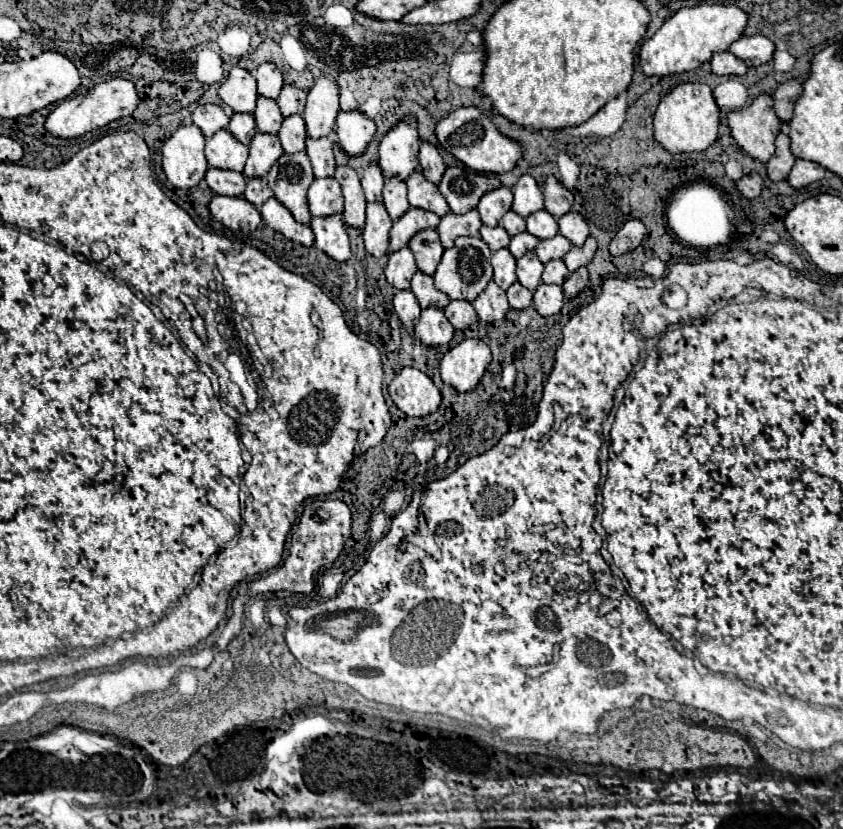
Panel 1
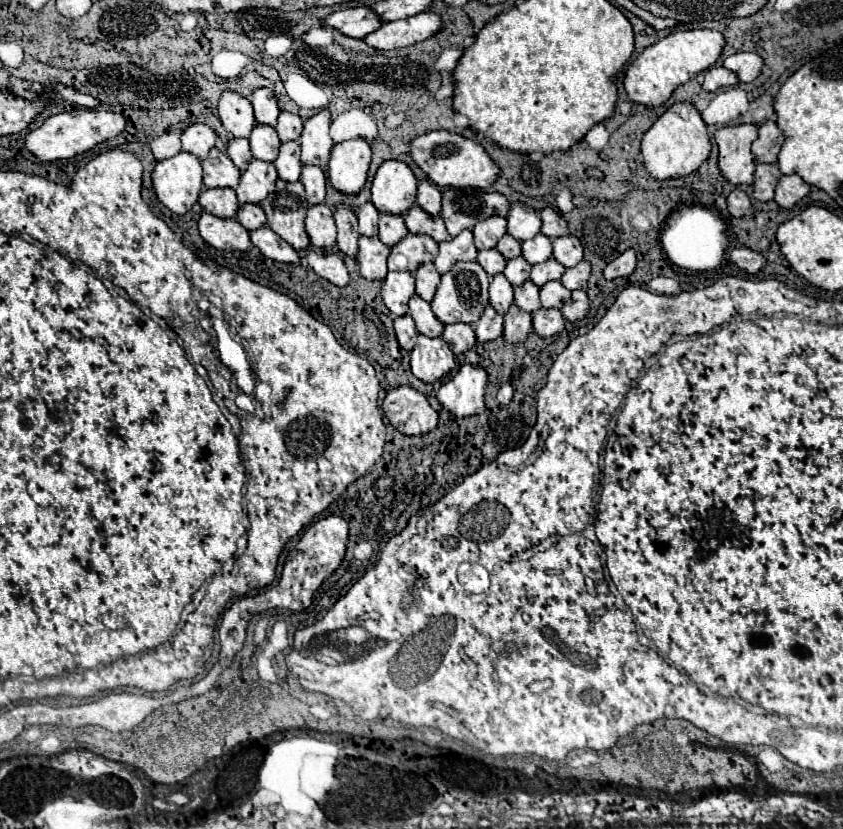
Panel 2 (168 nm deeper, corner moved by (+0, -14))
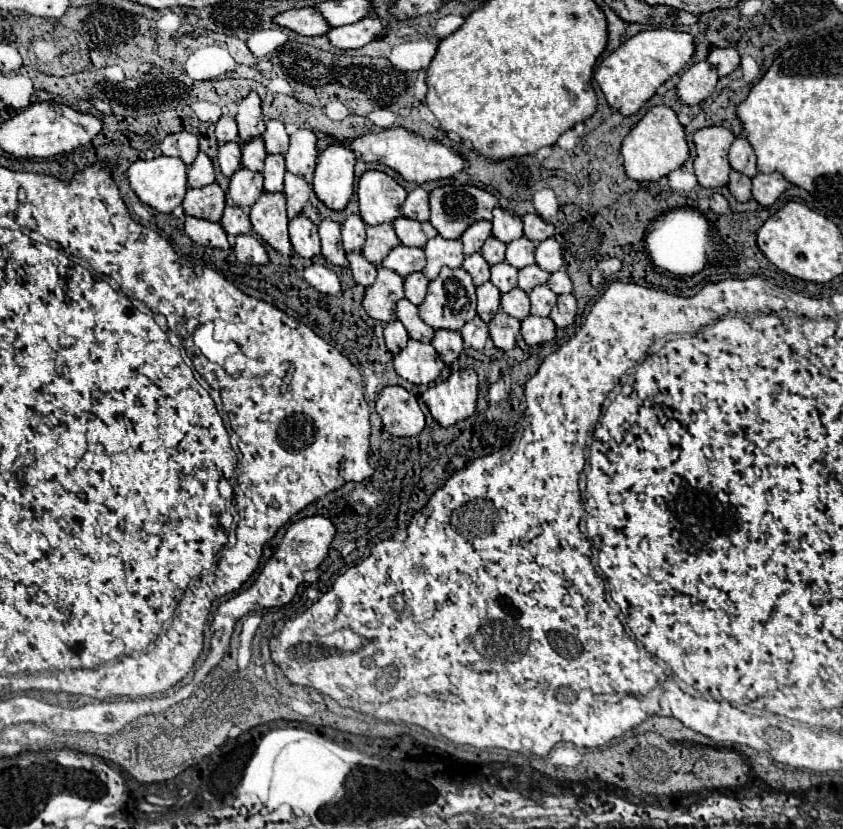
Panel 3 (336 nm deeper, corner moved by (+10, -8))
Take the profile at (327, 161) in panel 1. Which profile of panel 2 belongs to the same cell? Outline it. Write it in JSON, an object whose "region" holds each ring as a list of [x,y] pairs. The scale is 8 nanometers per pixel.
{"region":[[[305,166],[301,170],[301,184],[305,186],[307,204],[321,204],[325,200],[325,172],[319,166]]]}

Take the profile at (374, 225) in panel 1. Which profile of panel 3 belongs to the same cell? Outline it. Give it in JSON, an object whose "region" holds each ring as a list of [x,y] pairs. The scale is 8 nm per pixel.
{"region":[[[349,252],[347,258],[349,258],[349,268],[353,272],[355,282],[359,282],[363,286],[371,286],[373,280],[377,278],[379,268],[373,262],[365,260],[365,256],[361,256],[361,252]]]}

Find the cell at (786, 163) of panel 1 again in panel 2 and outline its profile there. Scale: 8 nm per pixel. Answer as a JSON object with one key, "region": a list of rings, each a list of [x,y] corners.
{"region":[[[767,164],[767,166],[757,166],[755,170],[755,182],[753,182],[753,196],[755,200],[769,202],[773,200],[777,178],[771,174],[771,168],[777,164]]]}

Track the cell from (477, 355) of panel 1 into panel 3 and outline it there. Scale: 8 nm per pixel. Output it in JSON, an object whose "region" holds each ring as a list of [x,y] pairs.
{"region":[[[471,368],[453,370],[447,380],[427,388],[421,398],[441,426],[453,426],[475,412],[477,374]]]}

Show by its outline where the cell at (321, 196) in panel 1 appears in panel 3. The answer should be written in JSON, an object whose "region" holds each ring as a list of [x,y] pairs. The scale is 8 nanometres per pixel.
{"region":[[[303,212],[289,222],[289,238],[293,250],[303,258],[313,258],[321,254],[321,238],[317,224],[313,224]]]}

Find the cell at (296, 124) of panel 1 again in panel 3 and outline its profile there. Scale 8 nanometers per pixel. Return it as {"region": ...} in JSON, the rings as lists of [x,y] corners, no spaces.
{"region":[[[267,154],[263,178],[267,192],[283,192],[283,176],[285,176],[285,156],[283,154]]]}

